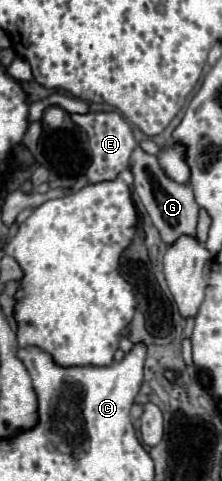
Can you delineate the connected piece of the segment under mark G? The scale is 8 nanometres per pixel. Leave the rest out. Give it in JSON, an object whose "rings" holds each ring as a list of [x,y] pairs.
{"rings":[[[140,147],[134,149],[132,161],[130,161],[132,173],[134,173],[134,191],[138,193],[142,205],[146,207],[154,227],[160,231],[160,237],[166,245],[176,243],[182,235],[194,235],[196,237],[196,225],[198,225],[198,203],[194,199],[194,193],[190,185],[174,183],[164,175],[164,171],[158,165],[156,155],[144,153]]]}

